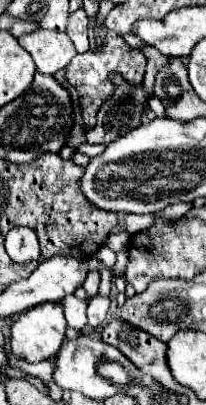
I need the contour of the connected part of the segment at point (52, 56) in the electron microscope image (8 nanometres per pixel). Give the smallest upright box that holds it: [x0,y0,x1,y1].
[20,30,76,74]

